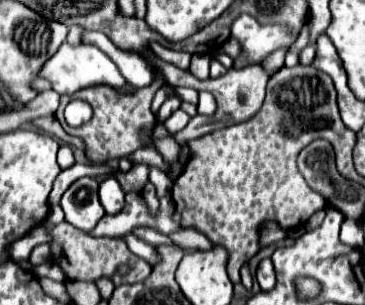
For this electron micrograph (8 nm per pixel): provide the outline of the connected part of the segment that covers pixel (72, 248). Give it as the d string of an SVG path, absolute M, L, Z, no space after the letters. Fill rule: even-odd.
M61 222L57 226L53 226L49 230L49 236L51 236L51 258L55 260L57 266L61 266L61 270L65 272L65 278L75 282L75 280L83 280L83 282L97 282L99 278L109 278L115 286L121 286L121 284L135 284L135 282L143 282L149 274L151 274L151 266L135 256L129 248L127 248L127 242L123 238L109 238L109 236L103 236L103 238L91 238L89 234L69 226L67 222ZM119 264L129 264L131 266L131 272L127 276L119 276L117 274L117 266Z

